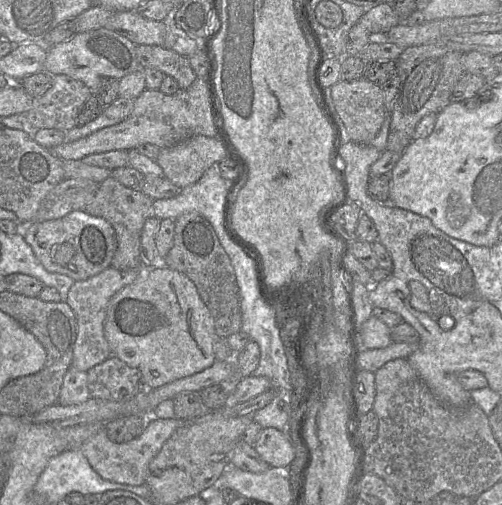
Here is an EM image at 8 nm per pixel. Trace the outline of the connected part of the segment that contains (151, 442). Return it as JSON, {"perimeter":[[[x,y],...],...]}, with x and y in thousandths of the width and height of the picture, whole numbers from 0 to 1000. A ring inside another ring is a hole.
{"perimeter":[[[299,824],[285,855],[269,869],[249,877],[221,873],[213,863],[207,840],[203,851],[161,881],[159,893],[171,905],[185,931],[207,950],[263,962],[289,960],[301,911],[343,859],[375,836],[378,834],[351,826],[343,830],[315,830]]]}

